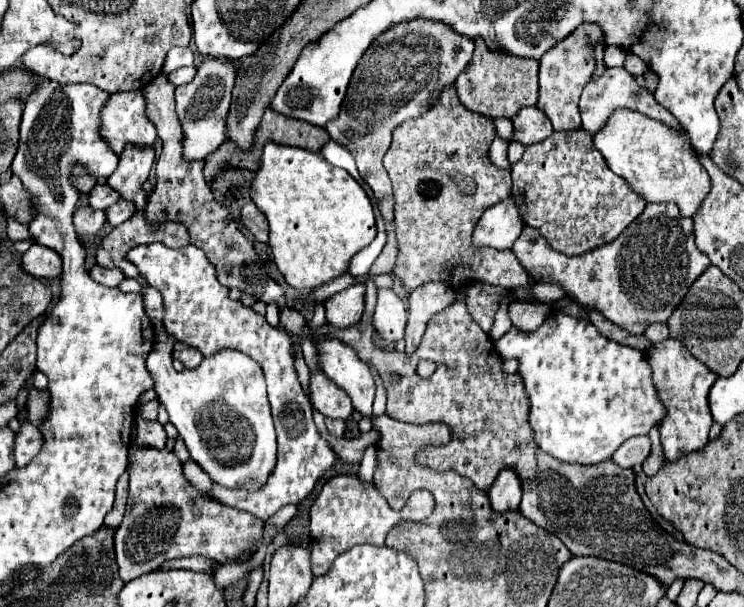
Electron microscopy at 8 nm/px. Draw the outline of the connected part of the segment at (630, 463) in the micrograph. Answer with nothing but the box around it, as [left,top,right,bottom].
[613,436,651,468]

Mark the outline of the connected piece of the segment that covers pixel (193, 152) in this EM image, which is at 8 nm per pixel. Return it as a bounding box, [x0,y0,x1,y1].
[175,60,235,160]

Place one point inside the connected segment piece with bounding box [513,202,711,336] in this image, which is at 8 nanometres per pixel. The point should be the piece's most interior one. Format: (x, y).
(639, 279)

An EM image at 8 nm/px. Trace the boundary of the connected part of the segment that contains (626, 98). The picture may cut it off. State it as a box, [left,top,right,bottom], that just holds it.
[579,68,681,134]

